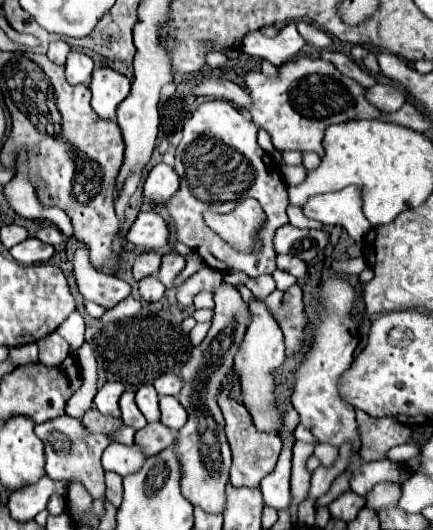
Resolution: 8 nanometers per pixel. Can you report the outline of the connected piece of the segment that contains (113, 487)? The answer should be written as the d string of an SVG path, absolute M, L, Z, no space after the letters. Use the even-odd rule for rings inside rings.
M105 473L105 481L107 481L107 499L117 507L121 505L123 499L123 485L121 485L121 477L117 473Z

